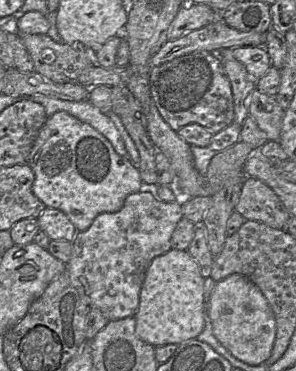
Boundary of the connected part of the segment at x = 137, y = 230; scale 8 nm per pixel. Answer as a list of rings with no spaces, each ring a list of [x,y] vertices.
[[[143,187],[141,191],[128,195],[119,211],[99,214],[91,226],[85,231],[78,231],[72,241],[71,258],[67,263],[71,281],[76,288],[83,289],[89,305],[100,309],[110,321],[134,317],[147,269],[155,257],[172,249],[173,232],[183,218],[181,201],[160,201],[153,194],[154,188]]]

